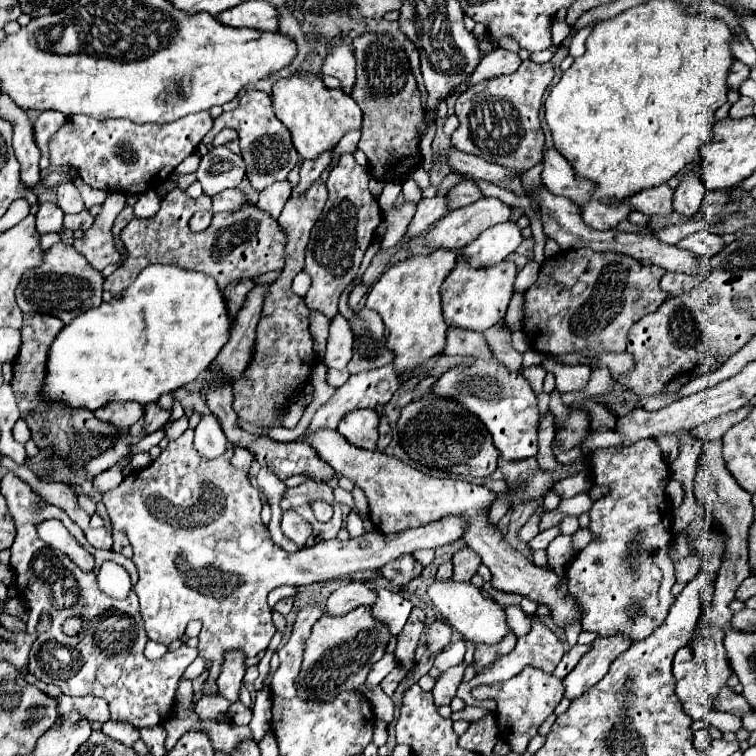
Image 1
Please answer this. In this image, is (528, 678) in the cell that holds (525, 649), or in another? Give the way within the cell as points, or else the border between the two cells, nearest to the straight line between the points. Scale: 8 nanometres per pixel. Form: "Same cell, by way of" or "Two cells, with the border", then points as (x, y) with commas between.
Two cells, with the border (493, 712), (496, 710), (497, 703), (493, 699), (478, 699), (473, 694), (475, 688), (507, 681), (529, 666), (553, 674)

